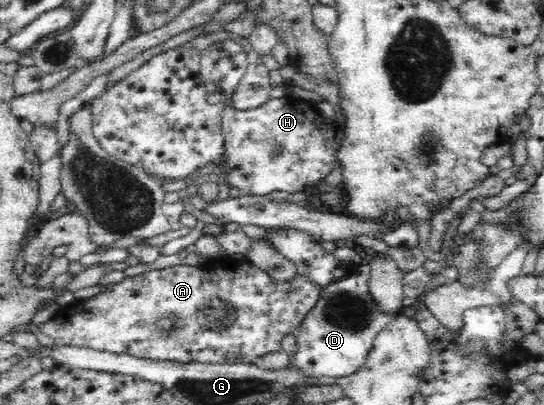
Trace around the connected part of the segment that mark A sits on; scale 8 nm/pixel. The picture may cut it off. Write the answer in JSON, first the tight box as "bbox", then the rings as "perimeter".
{"bbox":[34,261,319,363],"perimeter":[[[249,261],[242,263],[242,265],[236,265],[236,267],[205,267],[204,265],[190,267],[190,265],[176,265],[175,267],[168,267],[168,269],[156,269],[156,271],[146,271],[146,273],[134,275],[134,277],[126,277],[121,283],[110,285],[106,290],[91,298],[75,300],[65,307],[59,306],[52,319],[48,319],[46,323],[34,324],[34,327],[44,333],[44,335],[52,337],[54,345],[90,348],[118,355],[128,354],[142,359],[155,359],[167,362],[253,363],[261,355],[280,350],[282,339],[286,335],[294,334],[294,331],[302,323],[306,314],[315,306],[319,297],[318,286],[314,286],[314,282],[310,279],[305,279],[302,275],[297,274],[288,283],[281,283],[268,275],[266,271],[250,265]]]}

